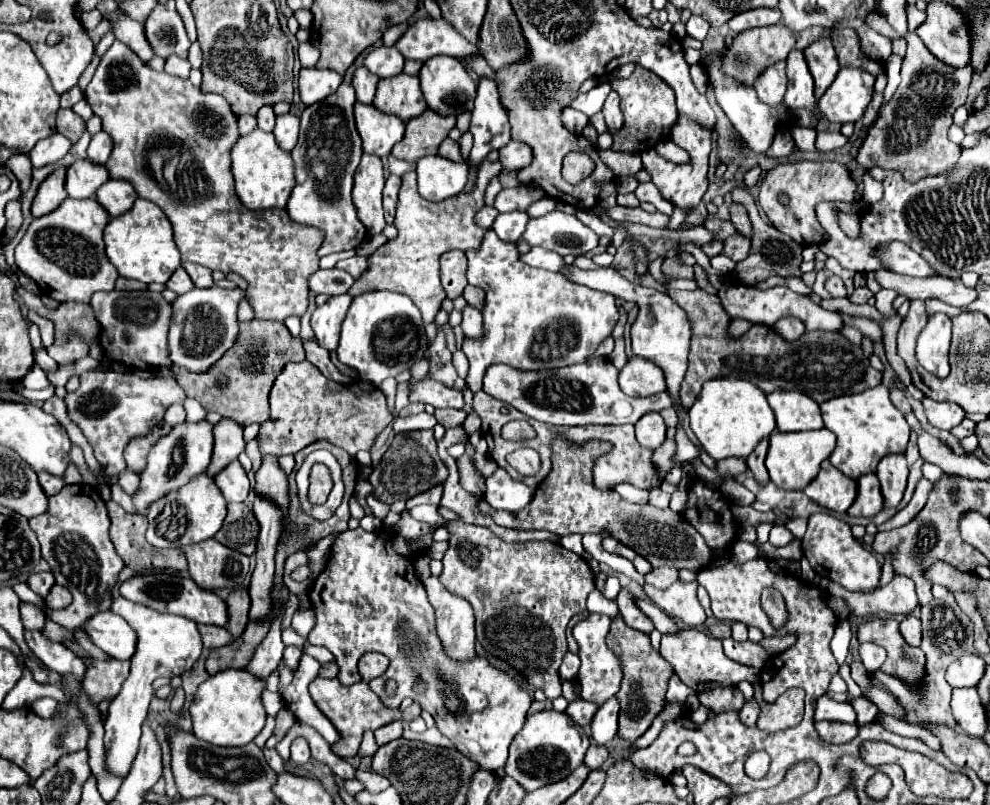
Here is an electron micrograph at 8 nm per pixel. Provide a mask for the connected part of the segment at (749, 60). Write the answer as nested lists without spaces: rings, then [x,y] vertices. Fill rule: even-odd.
[[[777,23],[777,25],[769,25],[769,27],[759,27],[759,29],[749,29],[749,31],[743,31],[735,37],[733,45],[727,49],[727,55],[723,59],[723,71],[747,85],[753,85],[755,77],[759,75],[759,71],[763,71],[765,67],[785,59],[789,55],[789,51],[793,49],[805,49],[807,45],[811,45],[813,41],[817,41],[819,37],[827,37],[829,35],[829,29],[823,29],[823,27],[811,27],[811,29],[805,29],[799,33],[799,39],[797,39],[797,33],[793,33],[791,29],[787,29],[785,25]]]

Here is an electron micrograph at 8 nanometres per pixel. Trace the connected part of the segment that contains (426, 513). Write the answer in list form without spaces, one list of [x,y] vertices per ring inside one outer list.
[[[420,505],[409,510],[410,515],[416,520],[426,522],[435,528],[442,527],[447,520],[438,512],[438,507],[433,505]]]

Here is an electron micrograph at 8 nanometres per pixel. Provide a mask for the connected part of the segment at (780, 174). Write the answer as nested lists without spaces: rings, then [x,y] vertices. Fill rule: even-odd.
[[[793,161],[779,165],[767,173],[767,177],[761,183],[759,191],[759,205],[763,207],[769,221],[785,235],[789,235],[797,243],[819,243],[823,241],[825,233],[823,227],[817,223],[815,207],[817,203],[824,201],[853,201],[853,195],[857,191],[855,181],[851,179],[845,165],[839,165],[835,161]],[[835,181],[835,185],[833,185]],[[785,191],[789,195],[789,207],[783,207],[777,201],[777,193]]]

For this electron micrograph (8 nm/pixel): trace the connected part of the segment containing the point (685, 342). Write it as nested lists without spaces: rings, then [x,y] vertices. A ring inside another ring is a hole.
[[[569,265],[569,271],[565,277],[579,285],[587,285],[599,291],[609,291],[615,297],[625,297],[627,301],[635,301],[639,305],[639,315],[631,325],[631,349],[635,355],[649,359],[657,367],[661,367],[661,371],[665,373],[665,383],[669,393],[677,395],[679,385],[687,371],[687,353],[689,353],[689,339],[691,339],[691,325],[687,321],[685,311],[667,293],[631,283],[619,271],[613,271],[613,269],[581,271],[575,265]]]

